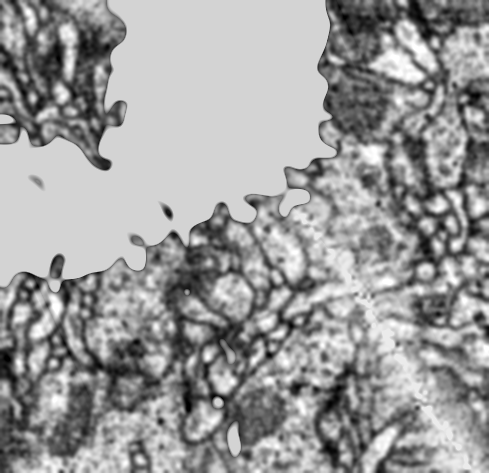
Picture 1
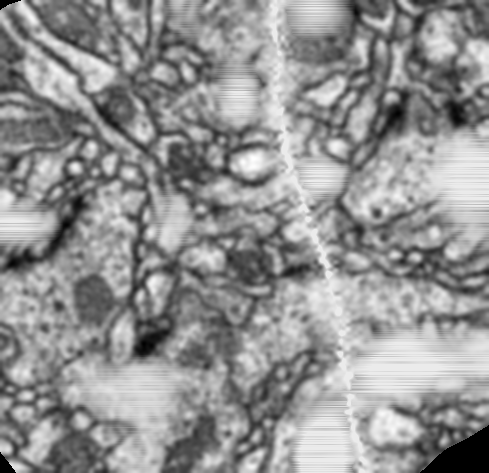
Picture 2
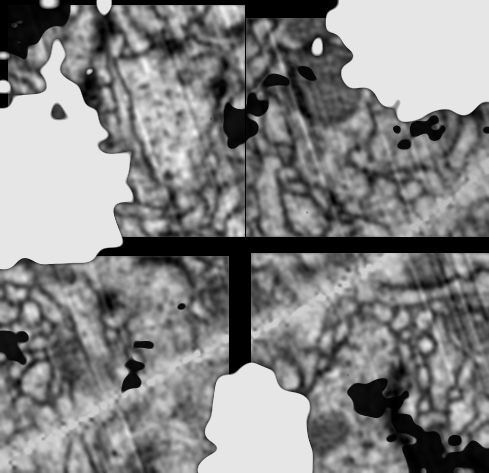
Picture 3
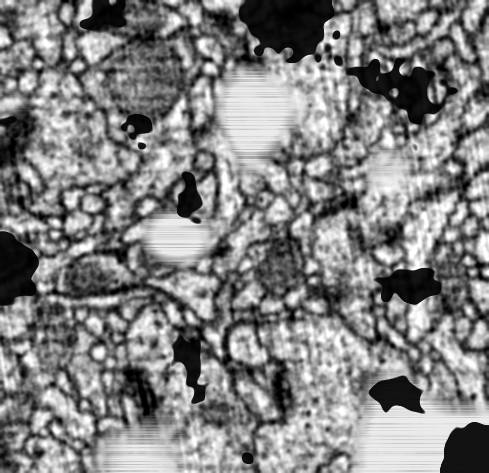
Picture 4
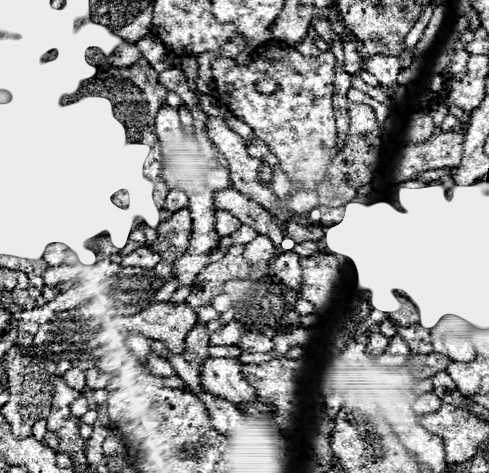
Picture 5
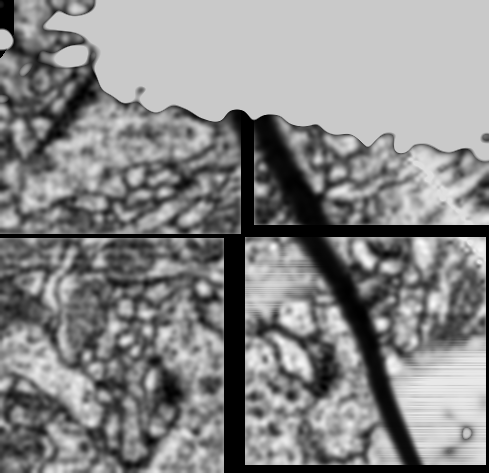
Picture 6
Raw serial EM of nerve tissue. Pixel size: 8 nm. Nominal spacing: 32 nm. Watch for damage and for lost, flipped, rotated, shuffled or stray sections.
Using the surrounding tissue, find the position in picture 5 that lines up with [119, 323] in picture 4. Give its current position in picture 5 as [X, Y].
[101, 377]

